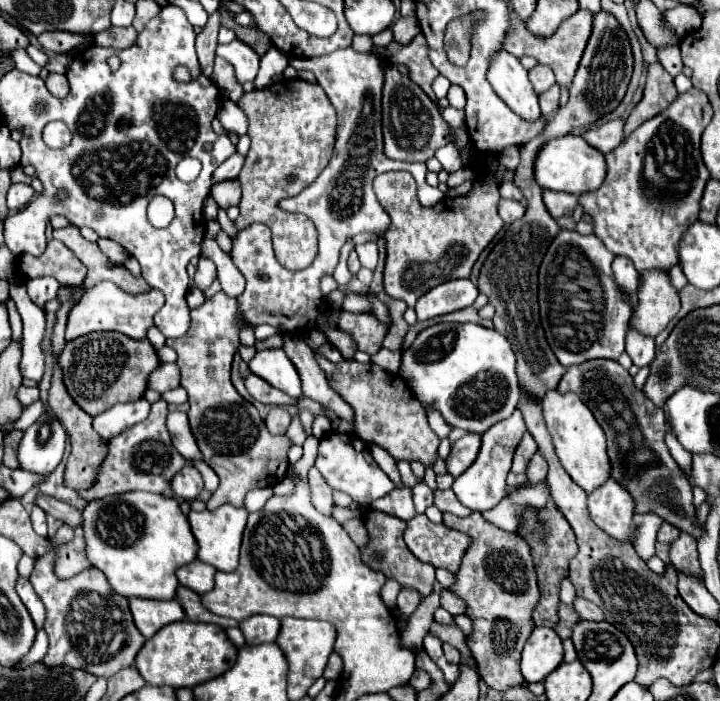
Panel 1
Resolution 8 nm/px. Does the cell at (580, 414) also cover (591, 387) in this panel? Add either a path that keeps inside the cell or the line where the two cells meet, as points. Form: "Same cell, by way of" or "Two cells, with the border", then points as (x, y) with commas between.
Two cells, with the border (557, 390), (563, 394), (575, 393), (584, 402), (584, 405), (592, 411), (596, 421), (602, 426), (606, 434), (610, 460)

